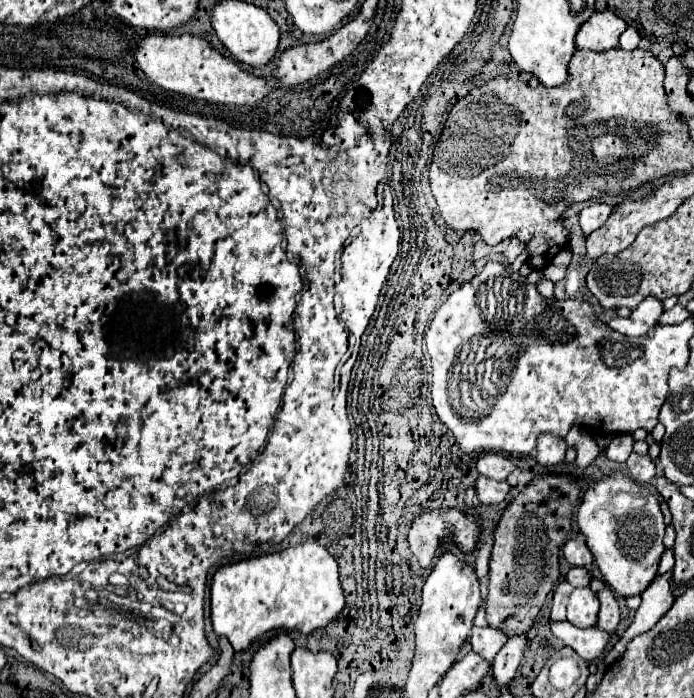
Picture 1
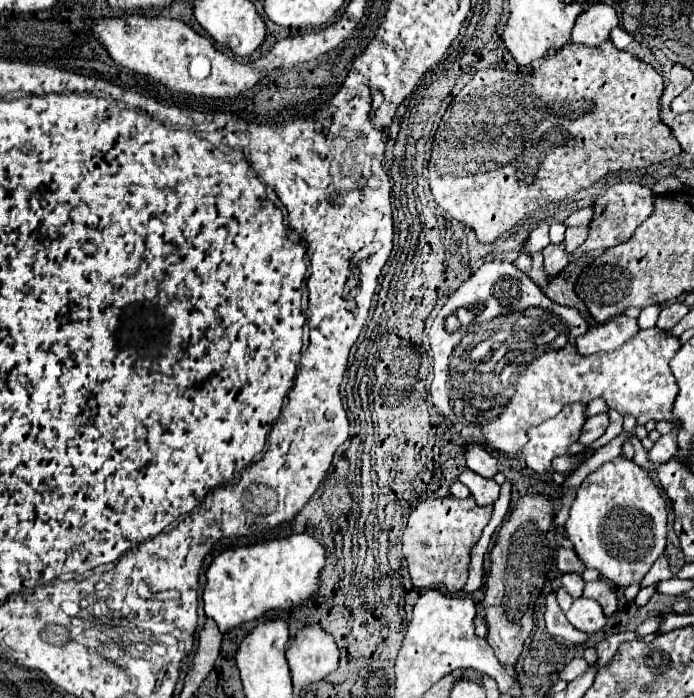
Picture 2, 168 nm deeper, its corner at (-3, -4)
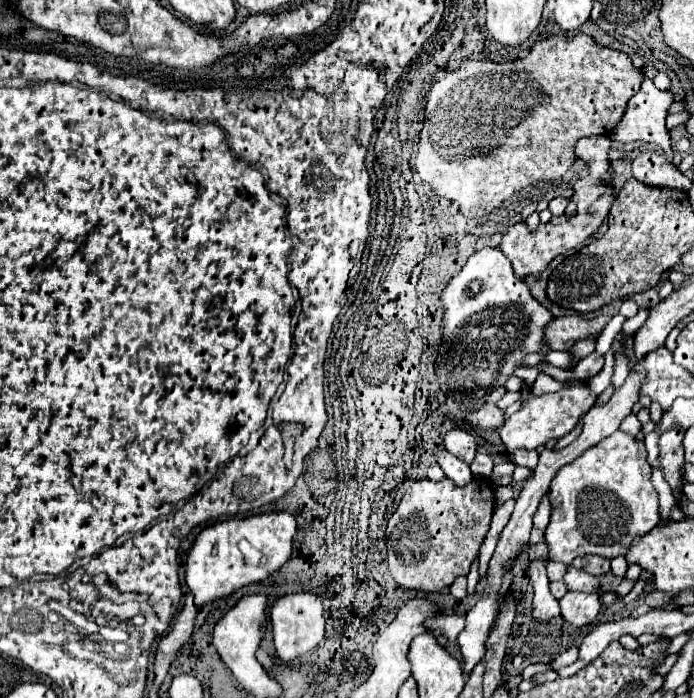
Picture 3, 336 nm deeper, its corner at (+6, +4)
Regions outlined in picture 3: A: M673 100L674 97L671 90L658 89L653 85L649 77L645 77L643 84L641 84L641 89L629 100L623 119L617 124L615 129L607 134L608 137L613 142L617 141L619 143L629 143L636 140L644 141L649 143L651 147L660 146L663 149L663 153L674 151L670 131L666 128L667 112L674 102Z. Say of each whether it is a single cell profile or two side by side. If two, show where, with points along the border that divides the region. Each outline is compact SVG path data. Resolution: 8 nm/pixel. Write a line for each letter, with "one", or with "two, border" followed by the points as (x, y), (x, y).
A: one

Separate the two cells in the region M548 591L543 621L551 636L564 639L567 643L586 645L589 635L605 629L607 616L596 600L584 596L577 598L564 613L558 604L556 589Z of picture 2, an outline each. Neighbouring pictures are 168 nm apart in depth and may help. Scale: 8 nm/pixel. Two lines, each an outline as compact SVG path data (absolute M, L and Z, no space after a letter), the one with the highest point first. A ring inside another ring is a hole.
M556 589L548 591L549 593L545 597L546 608L544 608L543 614L547 632L551 636L558 637L558 639L564 639L567 643L586 645L589 634L577 630L567 620L565 613L558 604Z
M584 596L575 599L565 615L574 628L589 635L605 629L607 624L607 616L598 602Z

